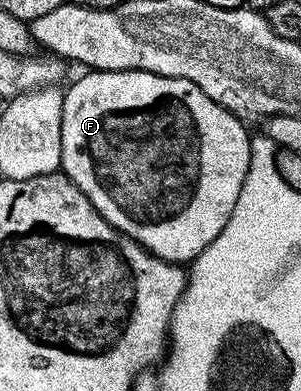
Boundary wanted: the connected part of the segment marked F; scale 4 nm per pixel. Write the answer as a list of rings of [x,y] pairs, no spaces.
[[[89,71],[86,77],[81,77],[68,90],[64,90],[63,111],[61,112],[61,169],[65,176],[70,177],[91,199],[91,203],[107,219],[111,227],[115,227],[124,235],[139,243],[148,253],[153,253],[159,259],[174,263],[192,263],[197,256],[212,243],[227,227],[227,219],[231,219],[231,211],[235,211],[235,203],[239,203],[239,191],[243,191],[243,183],[249,170],[249,143],[251,133],[248,133],[241,118],[228,113],[215,99],[203,92],[195,83],[182,77],[161,77],[157,73],[130,71],[128,73],[110,73],[108,71]]]

